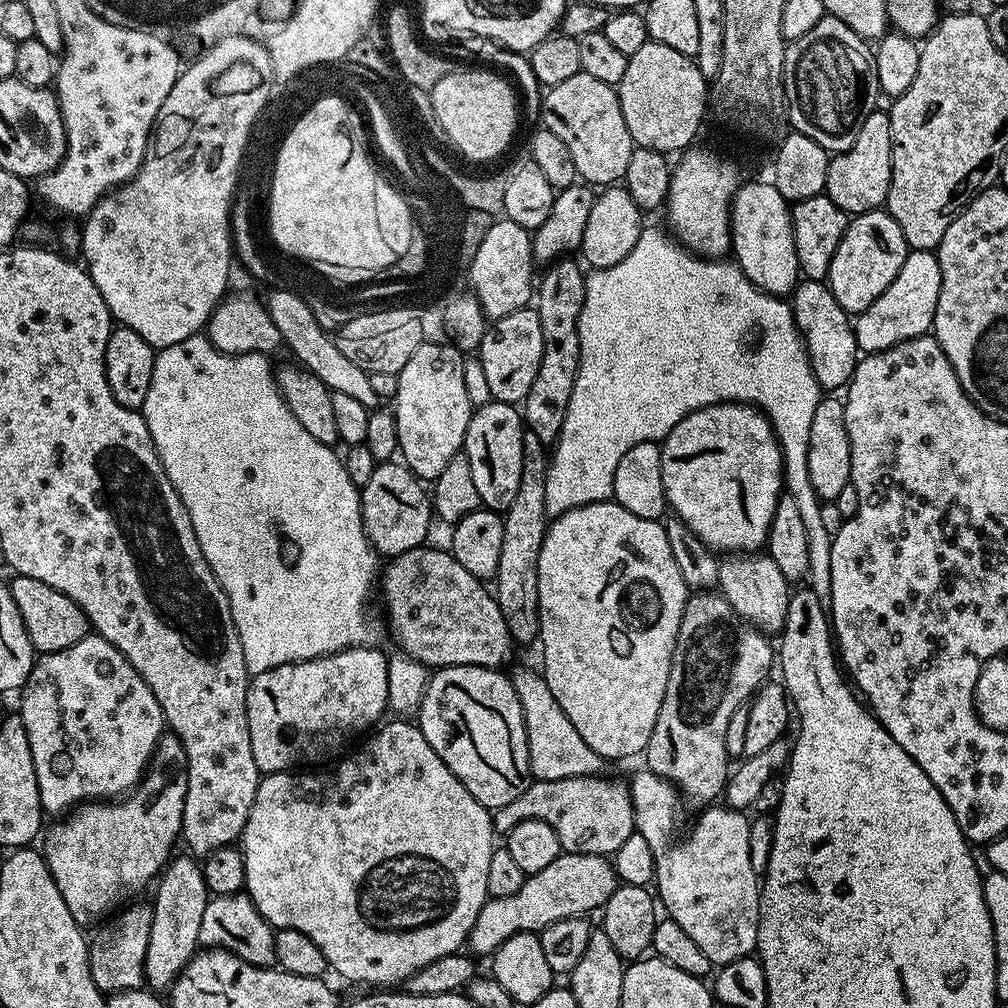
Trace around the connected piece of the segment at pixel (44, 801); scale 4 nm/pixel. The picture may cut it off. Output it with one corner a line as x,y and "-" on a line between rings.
95,634
82,637
66,650
43,653
33,663
22,695
18,714
24,723
30,754
34,758
40,806
49,817
67,814
81,802
120,798
135,789
149,767
156,744
166,732
164,715
150,686
146,686
138,670
130,666
113,644

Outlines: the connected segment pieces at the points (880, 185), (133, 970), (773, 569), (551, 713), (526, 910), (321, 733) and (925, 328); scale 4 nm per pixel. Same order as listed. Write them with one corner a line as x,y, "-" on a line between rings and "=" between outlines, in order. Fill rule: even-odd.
877,110
868,115
856,132
854,146
845,152
837,152
828,161
828,187
826,195
843,212
859,214
877,211
887,201
892,177
891,115
=
140,902
121,907
111,919
101,923
88,940
90,978
94,978
94,986
105,994
145,987
146,946
150,946
150,926
154,922
154,914
151,903
136,903
=
767,554
725,555
720,560
718,578
720,579
719,595
724,596
726,602
730,602
730,606
743,620
765,634
783,632
790,582
784,577
782,570
778,570
778,562
774,562
772,556
=
516,668
510,672
514,690
518,694
518,702
522,706
522,718
526,726
526,746
528,761
533,777
538,780
557,780
558,778
574,778
575,776
599,776
605,770
605,757
599,756
574,730
574,722
566,718
566,710
558,706
558,698
550,694
550,686
546,686
543,671
532,668
=
564,852
558,858
554,858
554,862
550,862
550,866
538,870
538,874
525,876
522,882
522,890
518,890
518,894
510,894
510,898
489,898
485,900
482,910
468,935
467,947
469,949
473,948
471,951
477,957
491,957
496,948
502,946
502,942
506,942
506,938
510,938
514,934
519,932
539,934
543,932
546,926
550,926
559,920
569,920
571,916
584,918
589,915
587,912
592,912
595,908
596,911
603,909
604,903
610,898
610,894
614,894
617,887
616,872
605,857
595,856
594,854
=
361,646
256,672
248,686
248,721
250,746
261,774
323,765
320,763
335,752
343,753
359,732
367,733
388,708
388,661
389,657
383,656
376,646
=
909,251
902,270
898,270
894,282
855,317
856,347
861,353
881,352
895,344
927,336
932,332
934,310
938,306
938,290
942,290
942,270
938,266
935,251

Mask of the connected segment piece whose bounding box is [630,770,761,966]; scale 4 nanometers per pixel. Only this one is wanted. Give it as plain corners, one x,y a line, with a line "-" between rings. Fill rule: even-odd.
641,770
630,779
630,791
636,831
646,838
650,850
654,850
654,888
663,911
664,908
668,911
665,912
667,919
678,922
694,938
713,966
752,956
758,938
761,881
750,862
749,817
735,808
709,806
697,815
700,817
692,833
681,844
672,844
676,800
678,804
676,787
658,774

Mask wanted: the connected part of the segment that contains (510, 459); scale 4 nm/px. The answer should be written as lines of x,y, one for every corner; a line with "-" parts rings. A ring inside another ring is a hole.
491,402
473,411
463,451
470,458
470,471
474,474
474,486
478,489
480,503
493,510
507,510
518,494
518,482
522,482
522,446
526,428
522,416
511,404

